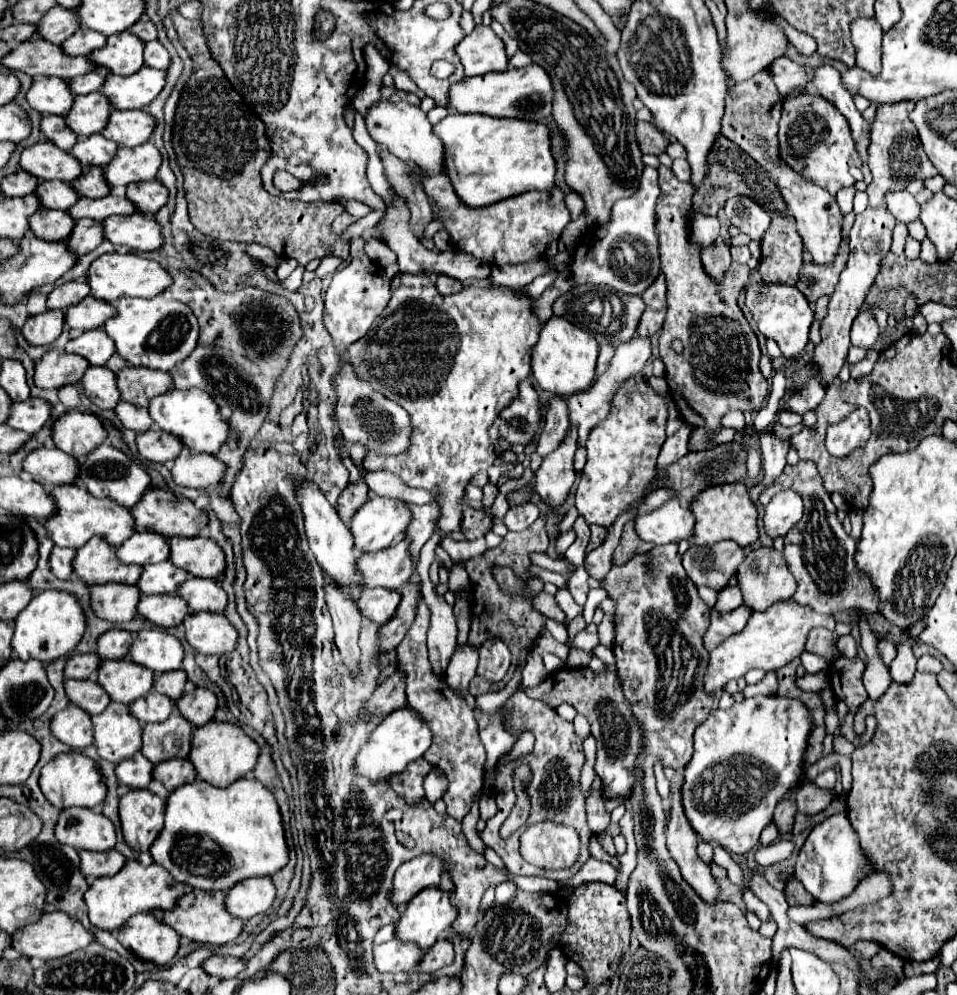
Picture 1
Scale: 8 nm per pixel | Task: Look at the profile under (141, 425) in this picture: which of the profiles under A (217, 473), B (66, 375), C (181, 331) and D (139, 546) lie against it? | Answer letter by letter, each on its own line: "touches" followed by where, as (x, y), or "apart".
A: apart
B: apart
C: apart
D: apart

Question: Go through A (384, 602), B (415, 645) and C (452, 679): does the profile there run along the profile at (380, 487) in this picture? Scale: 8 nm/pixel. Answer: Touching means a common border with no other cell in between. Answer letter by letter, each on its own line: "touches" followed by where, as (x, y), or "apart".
A: apart
B: apart
C: touches (402, 480)

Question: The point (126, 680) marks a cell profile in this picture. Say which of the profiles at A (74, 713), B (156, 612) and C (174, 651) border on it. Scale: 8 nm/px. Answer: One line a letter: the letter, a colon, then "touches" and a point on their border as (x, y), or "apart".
A: apart
B: apart
C: touches (141, 665)

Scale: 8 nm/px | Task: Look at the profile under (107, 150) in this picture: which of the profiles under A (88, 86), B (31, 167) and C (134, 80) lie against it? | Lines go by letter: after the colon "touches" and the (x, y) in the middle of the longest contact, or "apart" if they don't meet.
A: apart
B: touches (76, 159)
C: apart

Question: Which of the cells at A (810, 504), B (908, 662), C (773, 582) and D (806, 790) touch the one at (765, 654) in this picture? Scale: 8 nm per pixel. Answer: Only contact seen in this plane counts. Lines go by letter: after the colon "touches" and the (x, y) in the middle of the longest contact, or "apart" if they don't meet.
A: touches (810, 607)
B: apart
C: touches (771, 605)
D: apart

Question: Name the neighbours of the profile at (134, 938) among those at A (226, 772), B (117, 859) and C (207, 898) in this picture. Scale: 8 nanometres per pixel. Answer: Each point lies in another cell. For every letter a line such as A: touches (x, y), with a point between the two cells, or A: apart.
A: apart
B: apart
C: touches (165, 923)

